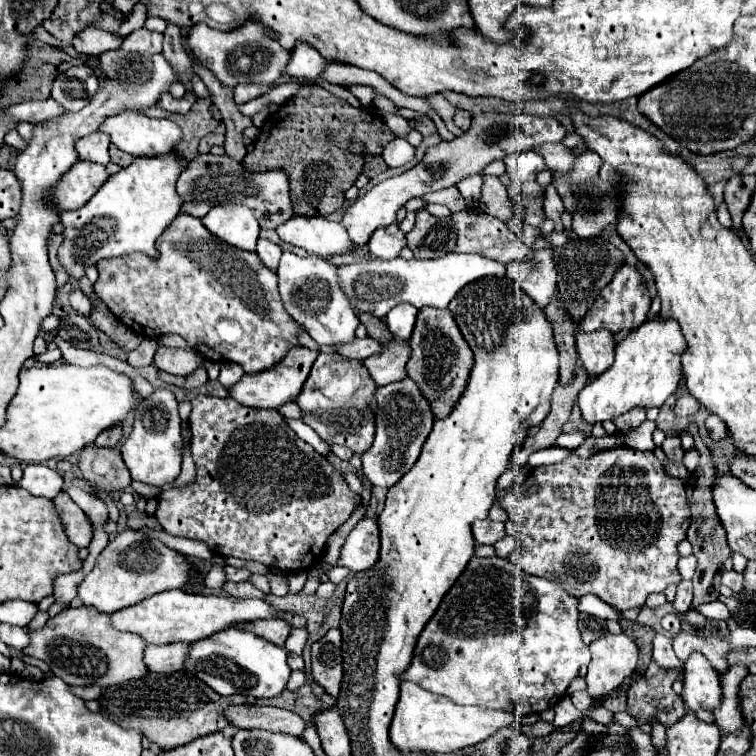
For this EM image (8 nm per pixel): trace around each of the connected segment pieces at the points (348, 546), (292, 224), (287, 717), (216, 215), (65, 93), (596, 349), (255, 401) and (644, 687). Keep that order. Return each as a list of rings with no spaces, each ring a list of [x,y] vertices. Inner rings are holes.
[[[363,518],[347,536],[337,566],[349,568],[351,572],[369,570],[379,558],[379,528],[377,520]]]
[[[293,216],[277,228],[277,234],[283,242],[299,246],[309,254],[317,254],[325,260],[333,258],[333,254],[355,250],[355,244],[351,242],[351,238],[347,238],[343,226],[323,216]]]
[[[239,704],[229,706],[225,710],[225,718],[235,728],[243,730],[269,730],[269,732],[283,732],[295,738],[303,738],[305,720],[285,708],[275,706],[257,706],[257,704]]]
[[[239,204],[215,206],[203,218],[203,224],[211,234],[221,238],[223,242],[239,250],[255,252],[255,242],[259,238],[259,224],[247,206]]]
[[[73,66],[55,78],[51,98],[59,102],[65,110],[77,112],[85,104],[89,104],[97,88],[99,80],[89,66]]]
[[[607,330],[599,332],[579,332],[577,336],[577,354],[587,368],[589,376],[599,376],[603,374],[613,358],[615,358],[615,338]]]
[[[297,348],[297,350],[291,350],[291,354],[287,354],[283,358],[283,362],[279,362],[275,368],[271,370],[265,370],[261,374],[245,374],[231,390],[231,398],[235,398],[237,402],[241,402],[243,406],[251,406],[251,408],[281,408],[283,404],[287,402],[293,402],[299,392],[303,390],[303,384],[309,376],[309,370],[315,362],[319,352],[313,352],[309,348]]]
[[[651,662],[627,692],[627,714],[639,722],[657,720],[661,726],[675,724],[685,714],[685,702],[671,688],[675,678],[677,670],[667,672]]]

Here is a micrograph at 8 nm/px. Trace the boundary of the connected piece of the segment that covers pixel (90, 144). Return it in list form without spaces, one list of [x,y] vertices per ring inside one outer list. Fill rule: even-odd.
[[[97,130],[97,132],[77,140],[75,150],[79,152],[81,160],[107,164],[109,162],[109,144],[111,144],[111,138],[107,138],[107,134]]]

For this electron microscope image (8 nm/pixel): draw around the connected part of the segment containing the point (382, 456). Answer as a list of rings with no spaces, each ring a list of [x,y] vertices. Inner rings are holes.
[[[403,378],[395,384],[377,388],[375,400],[377,400],[377,414],[375,414],[377,432],[373,446],[361,456],[363,472],[373,486],[391,488],[417,462],[421,448],[433,428],[435,416],[431,404],[427,404],[427,398],[423,398],[423,392],[419,390],[419,386],[415,386],[411,378]]]

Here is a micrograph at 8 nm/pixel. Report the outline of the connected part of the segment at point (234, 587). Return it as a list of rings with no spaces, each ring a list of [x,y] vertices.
[[[225,582],[223,590],[235,598],[264,598],[265,594],[257,590],[251,582]]]

